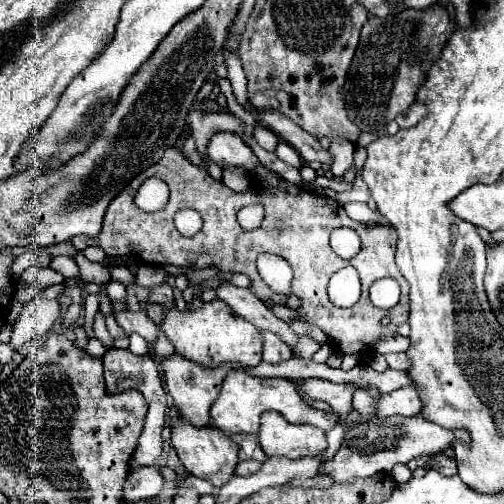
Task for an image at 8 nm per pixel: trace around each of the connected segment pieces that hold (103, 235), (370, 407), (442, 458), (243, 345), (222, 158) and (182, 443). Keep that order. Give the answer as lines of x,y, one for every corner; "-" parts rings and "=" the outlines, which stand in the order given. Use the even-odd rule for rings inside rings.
175,146
165,150
165,156
151,168
143,170
135,180
131,180
131,186
125,186
121,194
117,194
111,200
111,206
107,208
107,214
103,218
103,230
97,238
73,238
71,244
77,250
85,250
87,246
99,246
105,250
111,258
125,258
133,256
147,264
173,264
173,266
191,266
195,270
201,268
219,268
221,272
241,272
251,278
251,292
263,300
267,308
273,306
287,306
287,296
279,296
267,288
267,284
261,280
255,268
255,260
263,252
277,254
285,258
293,268
293,294
301,300
301,306
295,308
297,320
307,320
315,326
319,326
333,344
341,348
345,354
357,354
363,352
367,346
371,346
379,336
395,336
397,326
407,320
409,310
409,286
407,280
401,276
397,264
395,264
395,248
397,248
397,232
393,226
367,226
361,222
355,222
347,216
341,204
337,204
331,198
319,196
309,190
299,190
299,186
285,184
285,186
251,186
247,192
239,194
227,188
223,182
211,178
201,168
193,166
181,150
-
147,178
161,178
169,186
169,202
161,212
143,212
135,206
133,198
139,190
139,186
-
261,202
265,206
265,218
257,230
243,230
237,222
237,212
243,206
-
181,208
193,208
203,216
203,228
193,236
185,238
175,230
173,216
-
335,228
353,228
361,238
361,252
351,258
343,260
339,258
331,246
329,246
329,234
-
345,266
353,266
359,272
361,278
361,298
351,308
337,308
331,304
327,296
327,282
335,274
335,270
341,270
-
391,276
401,284
401,300
391,310
375,308
369,300
369,288
375,280
-
389,316
391,324
381,326
381,318
=
357,388
353,394
353,406
359,414
363,414
363,418
371,420
375,416
375,404
379,402
379,396
369,396
369,392
365,388
=
433,454
433,456
425,456
425,458
419,458
419,464
429,464
431,470
437,470
439,474
445,474
445,476
453,476
457,474
457,464
453,458
445,456
445,454
=
211,300
203,304
197,310
185,310
179,312
177,308
171,312
165,312
165,320
161,324
167,338
177,346
177,352
189,360
197,358
197,364
205,368
215,368
225,362
237,362
243,368
253,368
261,362
261,342
259,342
259,330
247,324
243,318
235,316
231,308
221,300
=
215,132
207,144
207,154
221,168
227,168
227,166
255,168
259,164
251,148
233,132
=
181,416
171,418
169,426
171,426
171,446
175,448
177,456
181,458
181,462
189,474
209,480
215,488
223,486
223,482
227,482
235,474
235,464
239,460
237,458
239,446
227,434
223,434
219,428
215,428
215,426
199,428

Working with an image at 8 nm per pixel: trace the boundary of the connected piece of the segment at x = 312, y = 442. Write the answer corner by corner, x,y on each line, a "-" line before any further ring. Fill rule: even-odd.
265,412
261,416
259,440
267,456
283,458
317,458
327,448
323,430
310,424
289,423
275,412

